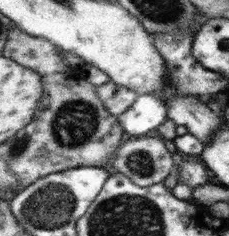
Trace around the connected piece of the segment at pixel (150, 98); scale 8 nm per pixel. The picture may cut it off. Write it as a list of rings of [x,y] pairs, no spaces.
[[[147,93],[138,95],[131,107],[118,115],[118,121],[126,137],[145,136],[155,131],[167,119],[167,101],[165,93]]]

